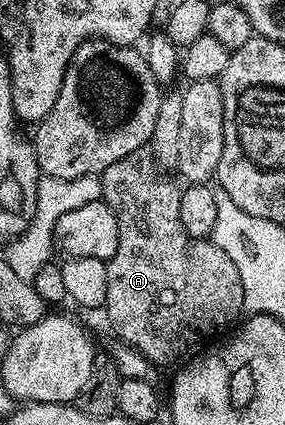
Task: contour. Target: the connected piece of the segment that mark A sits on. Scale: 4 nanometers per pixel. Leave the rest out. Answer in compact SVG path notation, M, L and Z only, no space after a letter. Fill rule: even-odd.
M147 147L139 148L134 154L126 154L126 158L118 158L118 162L106 166L106 170L99 173L102 199L110 206L110 210L114 210L114 218L118 218L118 246L110 259L106 261L108 265L106 270L106 298L102 305L102 312L108 315L108 324L116 331L116 336L120 339L119 343L143 354L148 359L148 363L153 366L176 363L176 365L179 365L185 358L199 353L205 345L215 341L225 331L223 328L227 324L233 323L232 325L235 325L241 319L240 312L245 311L242 277L238 275L238 266L234 266L234 262L230 262L227 254L219 246L212 243L211 239L192 240L190 234L186 234L186 229L182 227L182 214L178 214L181 189L176 188L175 182L168 176L171 175L162 171Z

